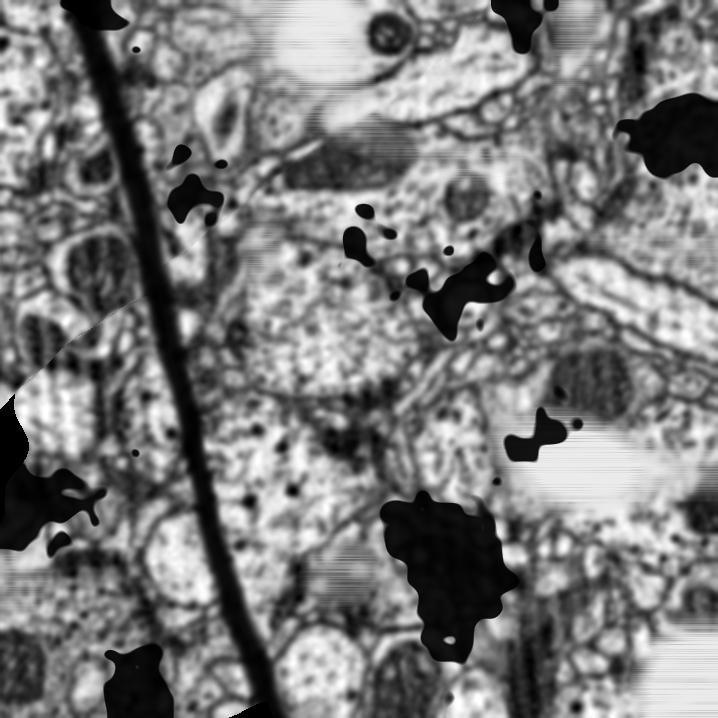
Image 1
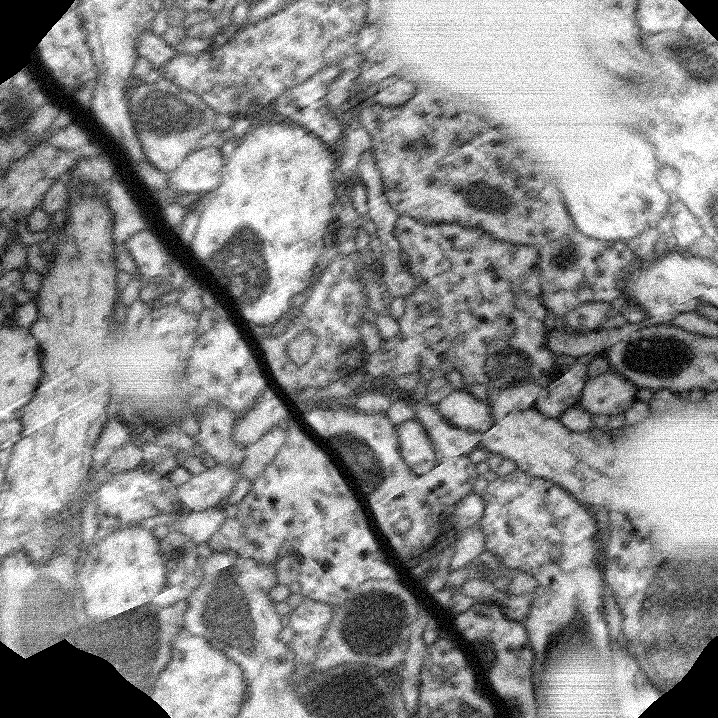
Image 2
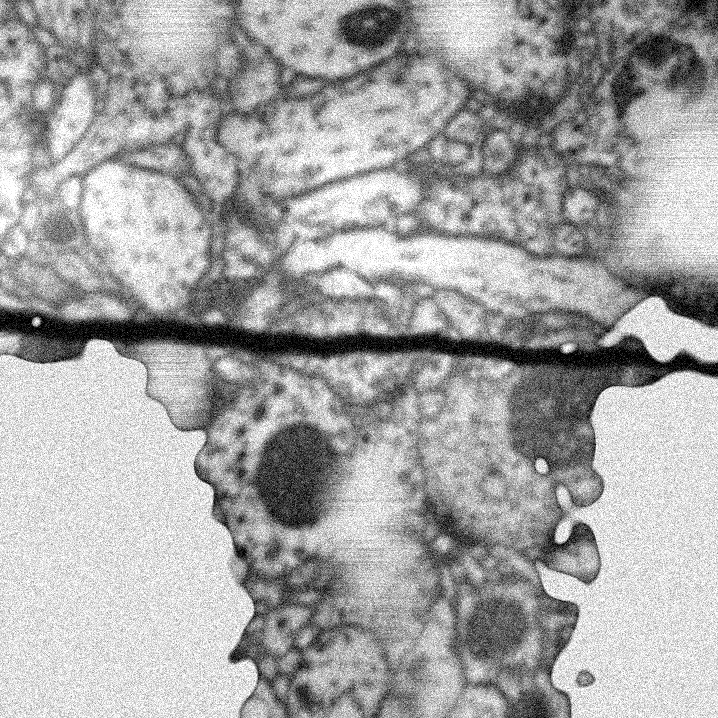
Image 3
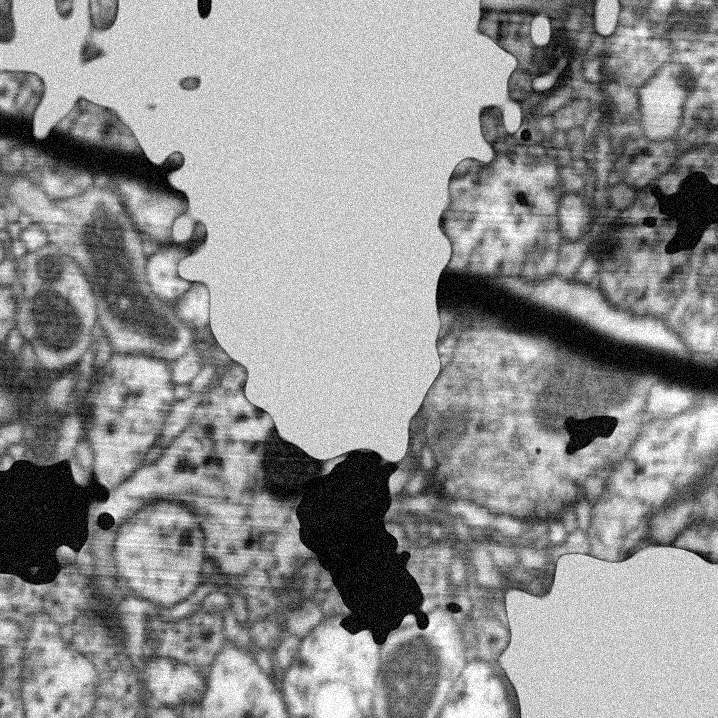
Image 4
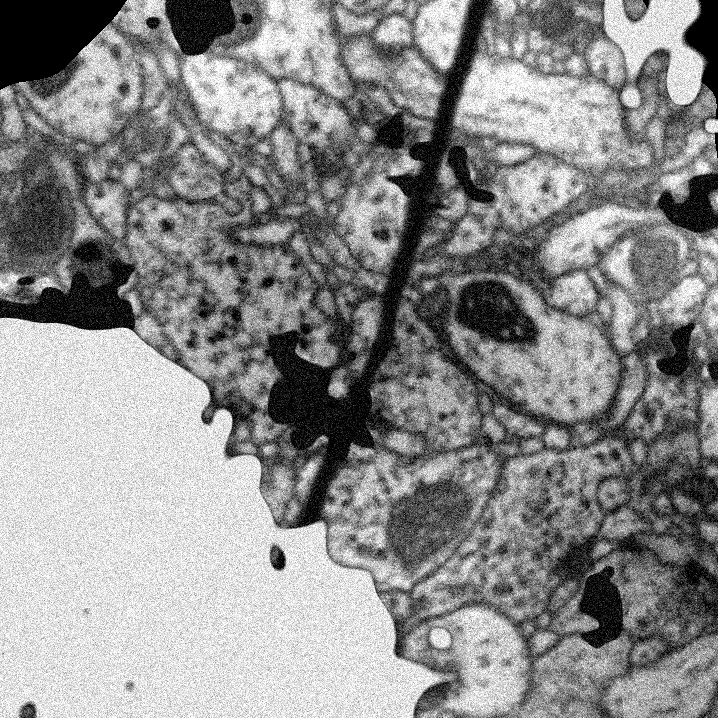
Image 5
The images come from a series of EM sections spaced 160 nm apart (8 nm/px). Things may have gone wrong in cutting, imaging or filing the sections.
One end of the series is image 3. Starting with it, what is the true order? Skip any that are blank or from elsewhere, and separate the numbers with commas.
3, 4, 1, 5, 2

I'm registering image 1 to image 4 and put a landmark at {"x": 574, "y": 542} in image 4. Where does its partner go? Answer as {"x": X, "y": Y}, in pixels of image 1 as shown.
{"x": 569, "y": 559}

